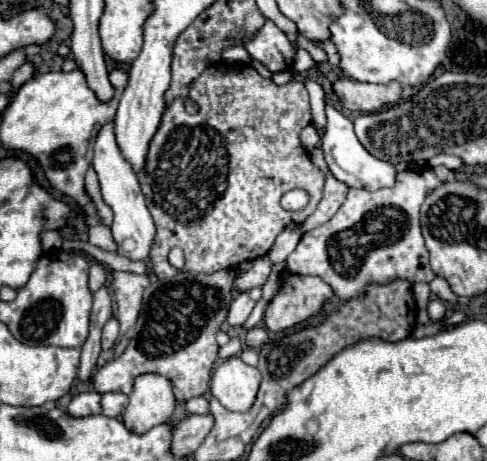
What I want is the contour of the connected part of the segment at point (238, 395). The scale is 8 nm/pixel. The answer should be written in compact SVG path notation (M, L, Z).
M239 356L221 362L211 378L211 394L233 412L251 410L257 390L261 384L261 374L257 368L245 364Z

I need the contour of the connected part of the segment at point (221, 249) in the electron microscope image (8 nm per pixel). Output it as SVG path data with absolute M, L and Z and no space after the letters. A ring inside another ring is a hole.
M211 64L195 82L191 82L191 90L189 90L189 98L199 106L197 114L189 114L185 110L185 100L183 98L175 98L171 106L165 108L163 112L163 118L161 118L161 126L157 130L157 134L153 136L151 140L151 146L149 146L149 154L147 154L147 162L145 162L145 168L139 172L139 184L143 188L143 196L147 200L147 208L155 220L155 226L157 226L157 236L155 236L155 246L151 250L151 262L155 262L155 274L157 278L171 278L171 274L177 274L177 268L173 268L167 260L171 248L179 246L183 250L183 256L185 256L185 270L191 270L195 274L213 274L217 270L233 270L237 268L241 262L251 262L259 256L265 256L275 238L291 224L301 224L307 220L307 216L311 216L321 200L321 194L323 194L323 172L311 164L309 160L309 154L307 150L301 146L299 142L299 132L311 122L311 108L309 108L309 94L303 86L303 82L299 82L297 78L293 78L291 82L283 84L283 86L277 86L273 80L265 80L263 76L259 76L259 72L251 66L227 66L227 64ZM293 188L303 188L309 192L311 200L309 200L309 206L301 212L285 212L281 206L279 206L279 200L285 192L293 190Z

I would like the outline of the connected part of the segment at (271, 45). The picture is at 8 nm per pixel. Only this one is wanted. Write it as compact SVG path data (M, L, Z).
M271 20L265 22L259 34L253 40L249 40L245 48L249 50L253 60L259 60L271 72L291 70L293 66L293 48L285 34Z

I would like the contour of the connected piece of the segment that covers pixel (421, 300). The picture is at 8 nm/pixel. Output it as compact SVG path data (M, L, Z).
M415 284L413 286L413 296L415 296L415 300L417 300L417 308L419 308L419 314L423 316L425 314L425 310L427 310L427 304L429 304L429 296L431 296L431 292L429 292L429 286L427 284Z

